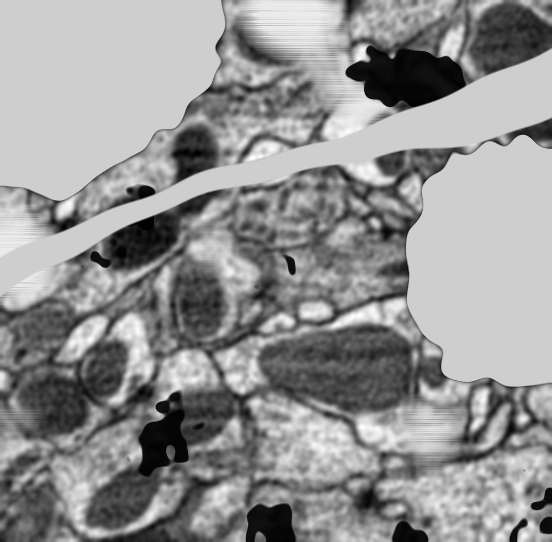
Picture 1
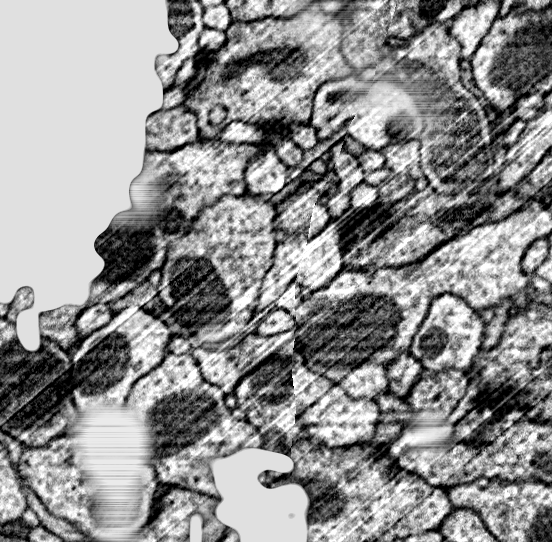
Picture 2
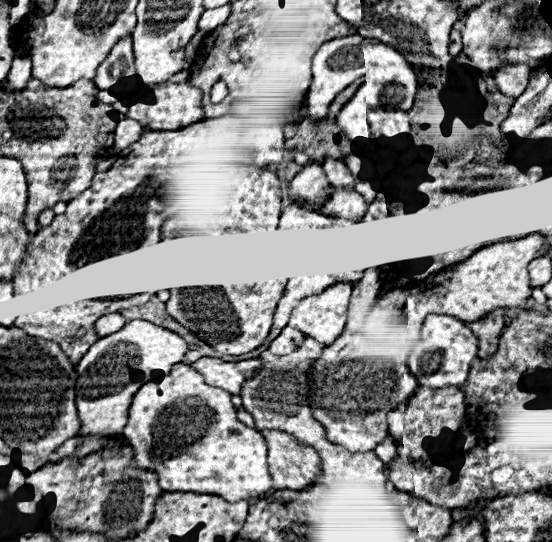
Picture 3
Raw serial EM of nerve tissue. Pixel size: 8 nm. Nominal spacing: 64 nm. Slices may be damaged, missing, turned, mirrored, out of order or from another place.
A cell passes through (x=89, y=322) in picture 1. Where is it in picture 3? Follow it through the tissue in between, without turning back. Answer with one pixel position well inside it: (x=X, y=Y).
(x=110, y=324)

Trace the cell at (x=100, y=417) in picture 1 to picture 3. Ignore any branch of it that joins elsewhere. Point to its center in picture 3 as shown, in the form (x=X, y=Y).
(x=32, y=401)

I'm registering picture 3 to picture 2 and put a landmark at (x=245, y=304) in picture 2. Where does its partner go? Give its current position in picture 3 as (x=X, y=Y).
(x=255, y=326)

